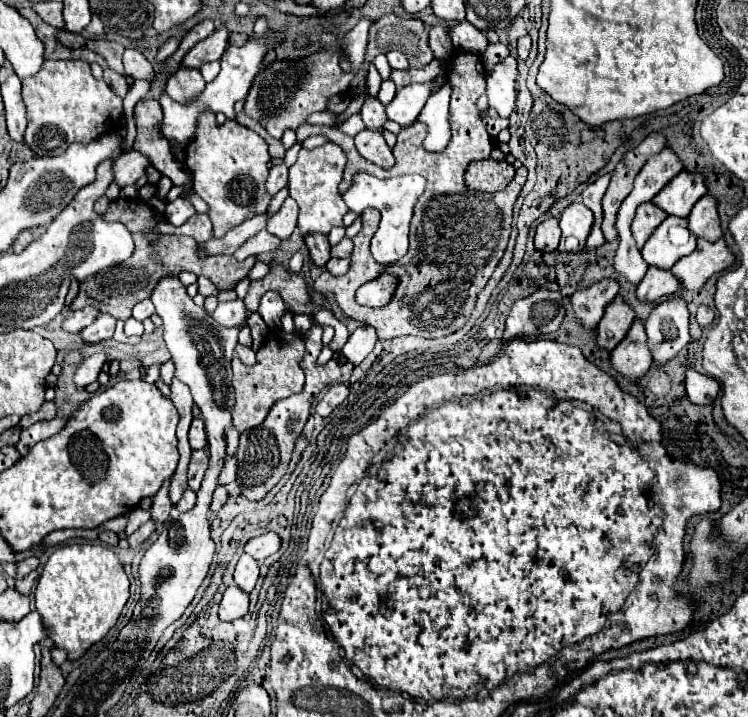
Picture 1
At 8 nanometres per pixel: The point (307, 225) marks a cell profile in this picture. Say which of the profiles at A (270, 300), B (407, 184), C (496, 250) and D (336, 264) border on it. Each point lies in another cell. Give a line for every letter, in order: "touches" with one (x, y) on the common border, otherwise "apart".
A: apart
B: touches (344, 201)
C: touches (343, 166)
D: apart

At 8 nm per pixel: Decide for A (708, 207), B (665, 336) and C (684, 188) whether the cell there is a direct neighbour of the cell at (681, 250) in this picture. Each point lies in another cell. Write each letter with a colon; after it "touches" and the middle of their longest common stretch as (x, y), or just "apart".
A: touches (689, 229)
B: apart
C: touches (678, 215)

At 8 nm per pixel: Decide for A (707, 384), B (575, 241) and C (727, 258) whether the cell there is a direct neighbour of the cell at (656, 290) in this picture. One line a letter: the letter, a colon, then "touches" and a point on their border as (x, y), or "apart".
A: apart
B: apart
C: touches (677, 277)

